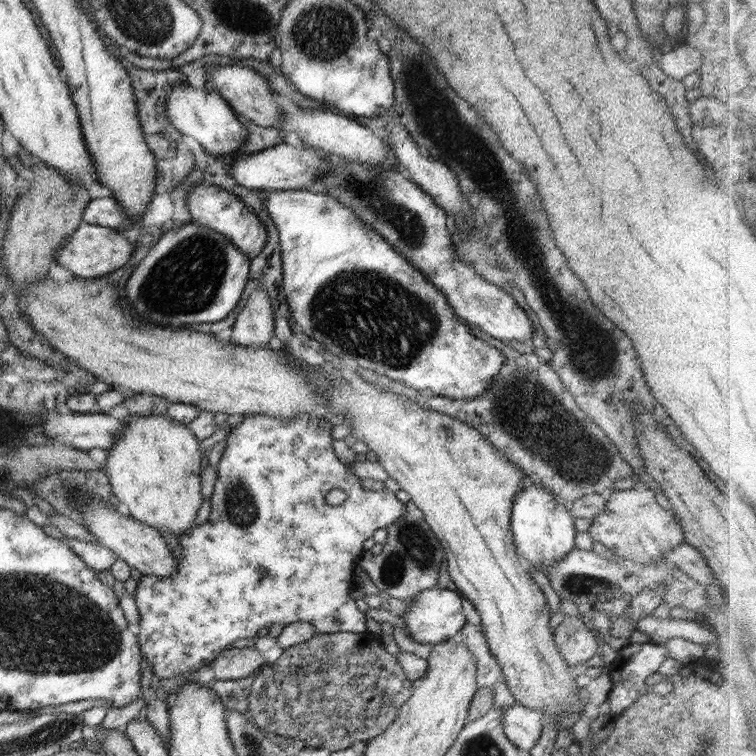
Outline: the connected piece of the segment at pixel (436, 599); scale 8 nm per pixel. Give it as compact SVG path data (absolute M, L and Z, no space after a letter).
M435 587L423 591L408 604L409 610L402 617L408 627L408 636L421 644L438 644L453 639L466 624L466 615L462 611L462 597L454 590Z

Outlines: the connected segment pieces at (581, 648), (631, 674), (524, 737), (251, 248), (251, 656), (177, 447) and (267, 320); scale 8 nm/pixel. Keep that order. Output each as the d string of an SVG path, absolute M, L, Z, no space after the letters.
M566 616L565 619L553 629L554 640L562 658L574 670L594 656L599 654L598 640L595 631L586 627L579 616Z
M655 642L628 643L622 647L617 652L617 657L613 663L608 665L612 685L607 698L611 713L617 715L632 706L647 691L647 678L658 673L658 668L662 666L662 662L670 657L670 651L664 645L658 645Z
M520 704L500 710L504 713L504 734L520 751L531 750L541 738L542 711Z
M202 182L201 185L194 187L193 192L188 194L186 204L192 216L192 223L216 230L216 232L228 238L233 246L246 254L249 259L260 255L266 247L266 227L262 224L258 215L252 212L252 208L246 206L236 194L230 194L228 190L222 190L218 186Z
M255 648L224 649L211 663L214 678L218 680L238 680L257 673L264 666L265 659Z
M152 414L152 416L129 416L124 421L128 426L120 432L113 448L107 450L108 458L106 475L110 480L110 486L114 495L125 504L130 511L130 517L158 530L170 530L170 534L184 534L197 525L195 520L204 502L202 497L201 473L202 457L200 451L201 442L188 425L171 420L166 414Z
M264 288L250 294L246 306L236 317L230 342L245 347L266 347L274 336L275 312Z

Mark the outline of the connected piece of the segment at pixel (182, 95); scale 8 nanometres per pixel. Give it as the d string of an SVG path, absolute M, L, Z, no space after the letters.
M184 84L172 88L165 103L165 114L170 124L182 134L192 136L204 147L206 153L212 155L238 152L248 136L248 130L239 121L237 113L221 97L216 90L206 92L202 88Z

